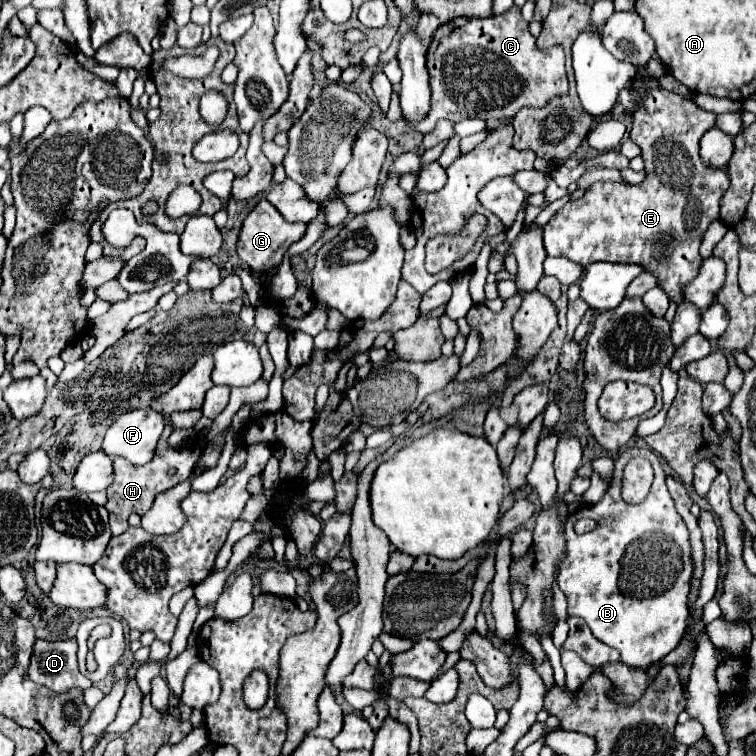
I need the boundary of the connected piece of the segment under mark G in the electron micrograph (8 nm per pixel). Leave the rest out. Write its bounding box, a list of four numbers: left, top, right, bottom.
[236,198,306,272]

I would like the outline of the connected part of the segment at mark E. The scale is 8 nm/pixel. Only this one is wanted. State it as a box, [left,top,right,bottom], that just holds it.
[544,88,728,304]

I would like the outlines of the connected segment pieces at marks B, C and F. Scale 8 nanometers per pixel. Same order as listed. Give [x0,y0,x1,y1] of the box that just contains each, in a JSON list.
[[558,446,694,668],[414,6,568,134],[102,408,164,466]]

